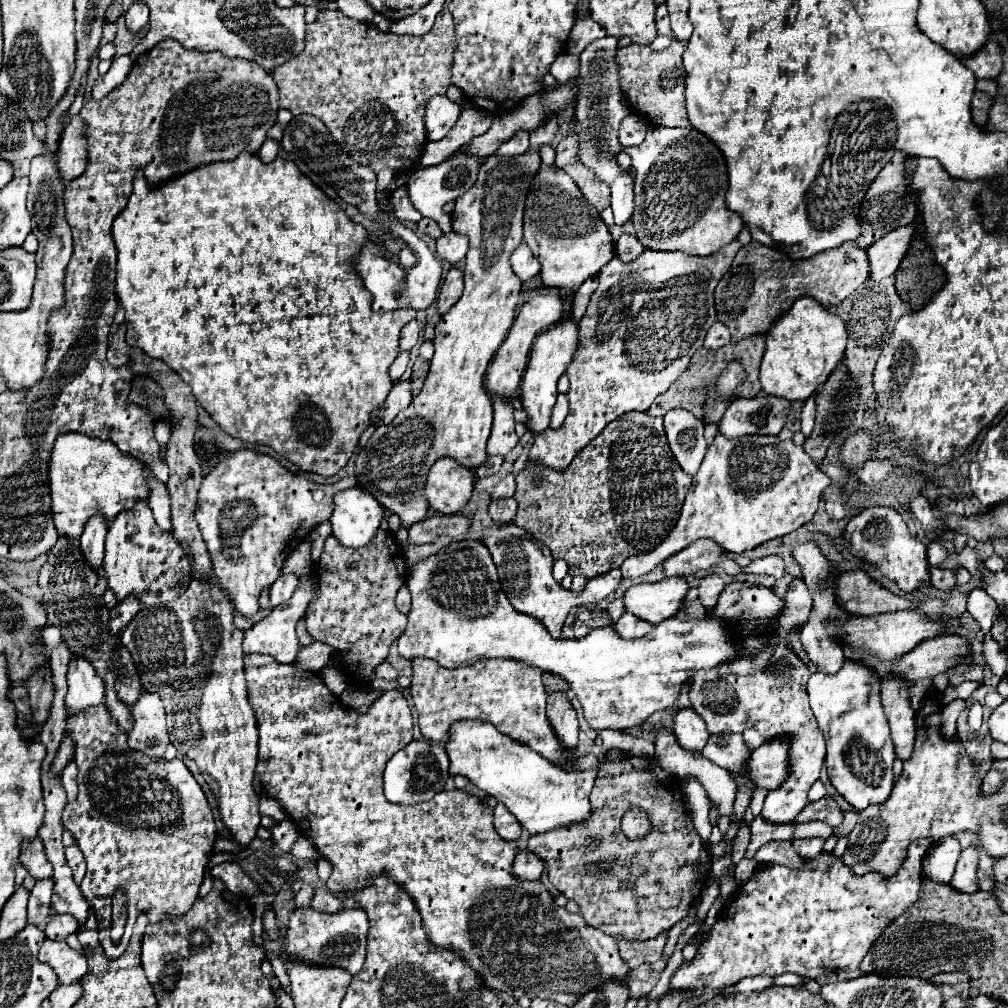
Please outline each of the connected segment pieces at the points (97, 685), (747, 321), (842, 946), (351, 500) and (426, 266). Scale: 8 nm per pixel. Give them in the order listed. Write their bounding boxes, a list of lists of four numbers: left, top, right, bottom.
[[66,657,104,715],[714,241,870,341],[668,839,930,1001],[330,487,384,547],[352,213,442,311]]

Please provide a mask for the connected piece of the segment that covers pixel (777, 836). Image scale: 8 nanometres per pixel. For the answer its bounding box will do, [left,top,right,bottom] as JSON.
[744,817,794,859]

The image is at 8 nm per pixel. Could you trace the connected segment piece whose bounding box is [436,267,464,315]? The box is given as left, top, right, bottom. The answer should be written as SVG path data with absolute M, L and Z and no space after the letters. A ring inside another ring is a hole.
M452 267L440 287L440 293L438 293L438 301L436 301L436 309L444 315L462 295L462 289L464 289L464 281L462 281L462 271L458 267Z

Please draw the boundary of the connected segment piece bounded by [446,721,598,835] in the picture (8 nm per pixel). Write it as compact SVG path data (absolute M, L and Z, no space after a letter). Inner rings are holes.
M482 721L454 723L446 741L446 755L450 759L450 775L468 777L472 785L504 803L532 835L590 817L588 797L594 787L596 767L594 771L566 771L556 767L530 747L524 747L524 743L514 743L514 739L502 735L494 725Z

